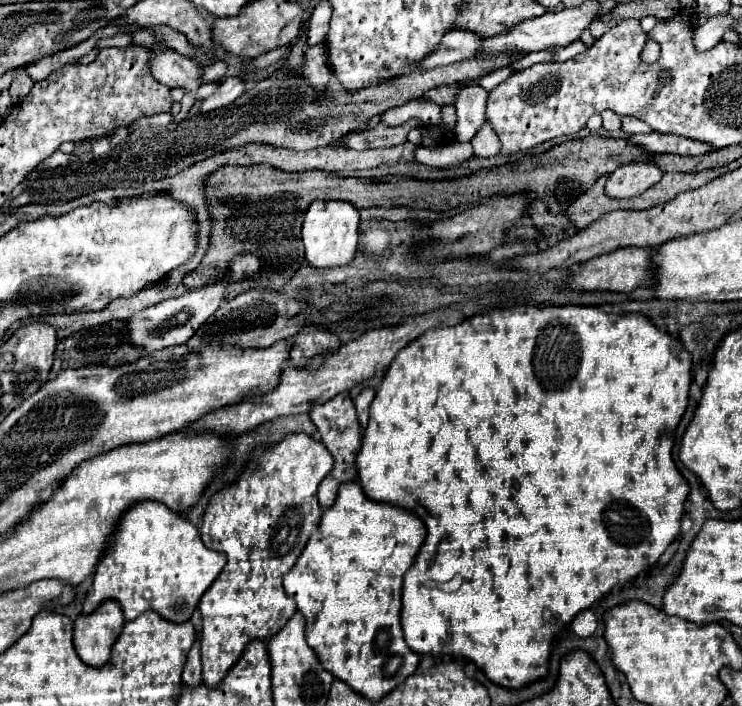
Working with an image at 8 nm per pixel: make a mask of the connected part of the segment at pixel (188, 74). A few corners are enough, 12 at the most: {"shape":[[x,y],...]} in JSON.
{"shape":[[175,51],[155,53],[159,83],[195,95],[199,61]]}

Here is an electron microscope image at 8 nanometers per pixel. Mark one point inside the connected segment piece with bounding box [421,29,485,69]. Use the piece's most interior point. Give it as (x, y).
(458, 45)

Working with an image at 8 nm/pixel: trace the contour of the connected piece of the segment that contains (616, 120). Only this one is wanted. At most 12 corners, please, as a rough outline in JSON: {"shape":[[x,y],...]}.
{"shape":[[603,111],[603,129],[619,131],[621,117],[617,113]]}

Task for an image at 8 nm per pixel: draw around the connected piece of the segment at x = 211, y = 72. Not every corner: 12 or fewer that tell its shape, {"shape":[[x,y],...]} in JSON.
{"shape":[[213,61],[205,65],[203,81],[215,81],[225,77],[227,63]]}

